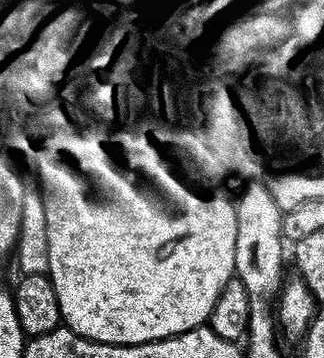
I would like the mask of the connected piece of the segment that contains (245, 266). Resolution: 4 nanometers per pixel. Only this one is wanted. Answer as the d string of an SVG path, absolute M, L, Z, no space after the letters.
M253 181L241 191L244 192L241 193L240 200L237 198L234 203L235 274L248 286L249 292L272 290L275 292L282 283L280 274L284 271L284 247L286 248L285 240L280 234L282 208L274 201L270 189L263 182Z

